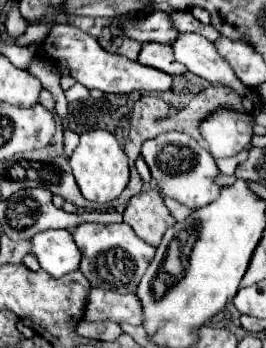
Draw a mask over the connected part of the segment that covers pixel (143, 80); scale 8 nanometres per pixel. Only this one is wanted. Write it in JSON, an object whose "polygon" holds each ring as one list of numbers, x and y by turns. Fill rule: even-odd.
{"polygon":[[56,25,52,33,40,45,38,57,62,59,68,63,72,77,88,89,100,89,104,93,132,93,132,91,168,91,172,87,172,77,154,67,144,67,138,61,124,59,122,55,112,55,100,49,98,39,80,31,72,25]]}

